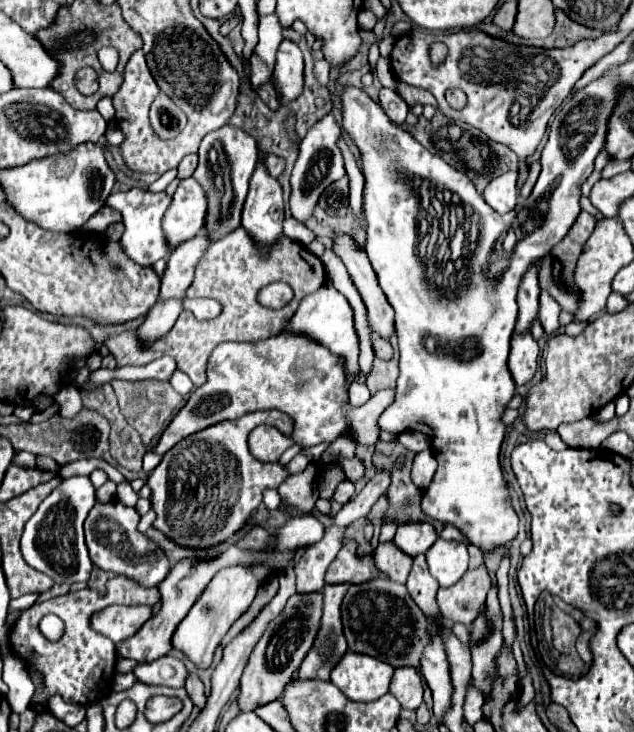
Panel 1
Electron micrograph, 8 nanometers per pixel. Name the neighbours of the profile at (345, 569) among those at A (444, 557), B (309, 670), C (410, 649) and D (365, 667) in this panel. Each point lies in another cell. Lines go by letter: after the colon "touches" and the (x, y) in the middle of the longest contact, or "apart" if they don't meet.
A: apart
B: touches (337, 583)
C: touches (365, 582)
D: apart

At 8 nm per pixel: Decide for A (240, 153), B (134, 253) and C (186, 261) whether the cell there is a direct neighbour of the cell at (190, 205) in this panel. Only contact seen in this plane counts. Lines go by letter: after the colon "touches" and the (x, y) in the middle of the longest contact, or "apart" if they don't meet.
A: touches (205, 200)
B: touches (161, 225)
C: touches (186, 240)

